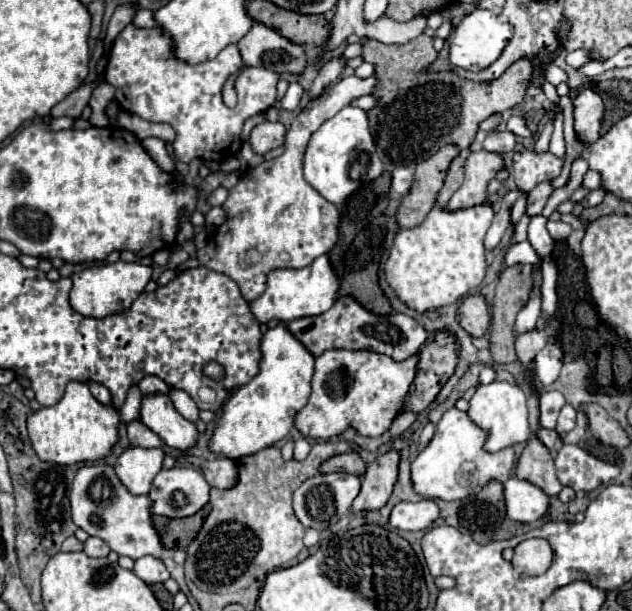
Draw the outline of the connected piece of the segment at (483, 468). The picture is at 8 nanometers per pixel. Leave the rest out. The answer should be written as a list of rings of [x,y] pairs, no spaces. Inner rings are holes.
[[[450,409],[436,425],[430,445],[412,461],[412,483],[416,493],[430,499],[464,499],[480,491],[490,481],[504,483],[516,469],[514,447],[504,447],[496,453],[484,449],[488,433],[476,425],[466,411]]]

